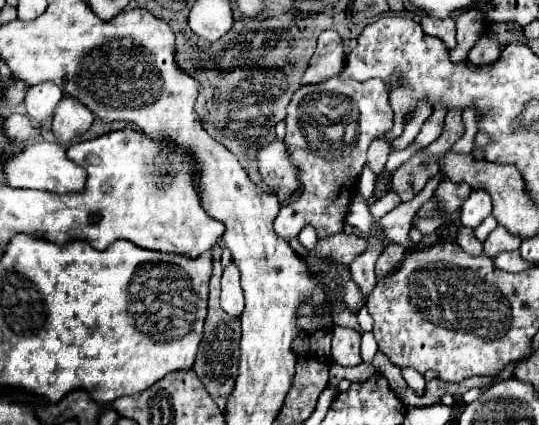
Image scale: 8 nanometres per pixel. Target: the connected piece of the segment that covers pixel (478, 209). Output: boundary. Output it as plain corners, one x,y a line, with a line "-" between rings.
472,190
468,200
462,204
462,224
468,228
476,228
490,214
492,214
490,196
484,190

